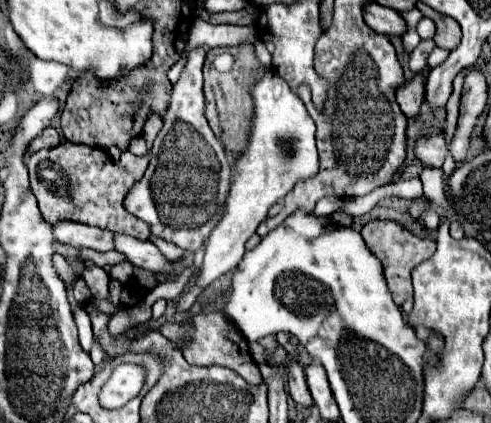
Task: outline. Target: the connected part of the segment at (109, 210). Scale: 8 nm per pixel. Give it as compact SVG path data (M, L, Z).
M71 142L27 156L31 190L37 196L43 218L49 224L57 222L59 218L83 222L89 226L99 226L99 222L113 222L115 230L135 238L149 238L149 226L137 216L129 214L123 200L129 190L143 178L147 166L147 156L133 156L123 152L119 164L115 164L105 150Z

